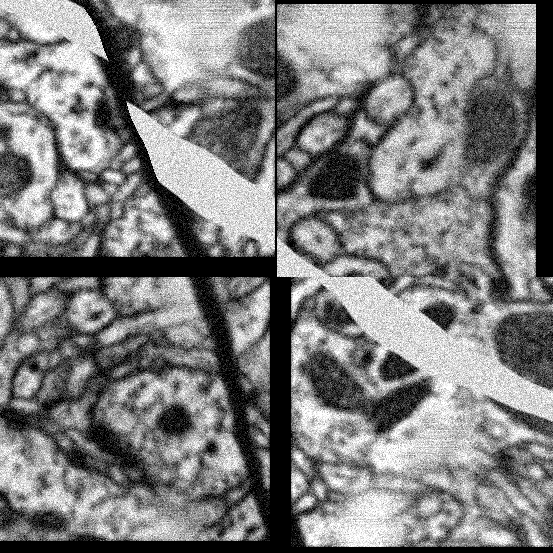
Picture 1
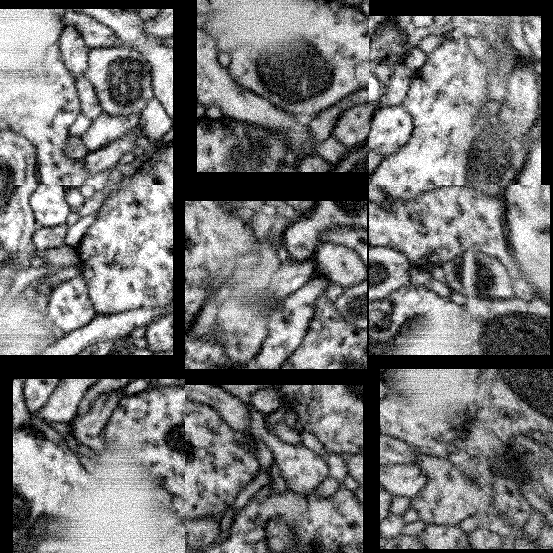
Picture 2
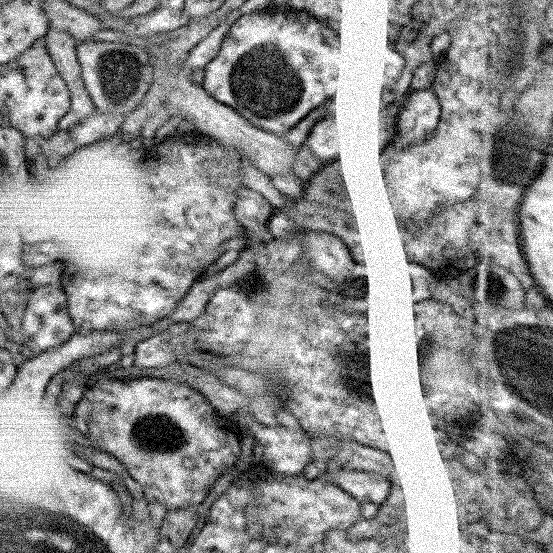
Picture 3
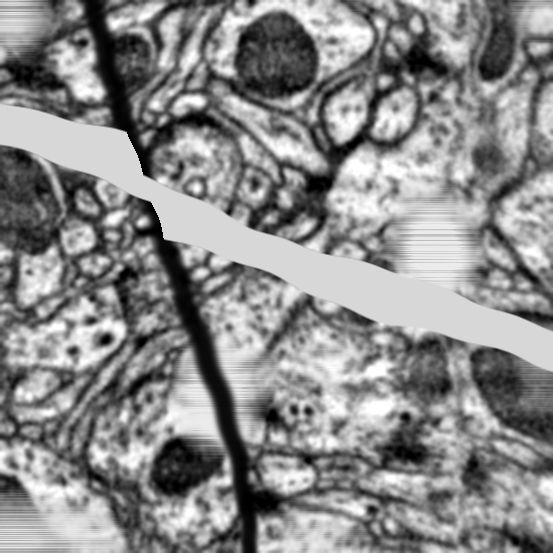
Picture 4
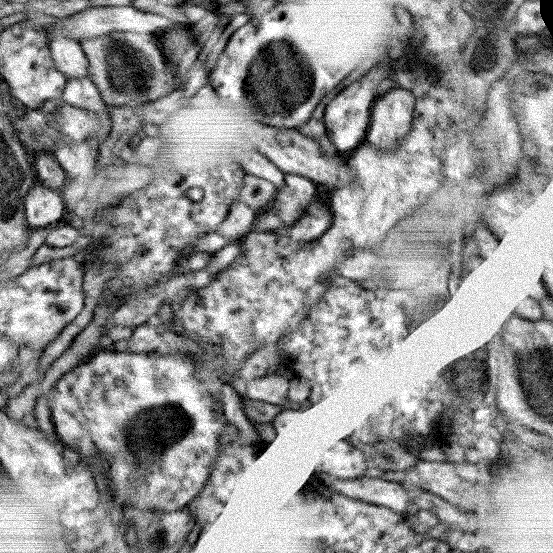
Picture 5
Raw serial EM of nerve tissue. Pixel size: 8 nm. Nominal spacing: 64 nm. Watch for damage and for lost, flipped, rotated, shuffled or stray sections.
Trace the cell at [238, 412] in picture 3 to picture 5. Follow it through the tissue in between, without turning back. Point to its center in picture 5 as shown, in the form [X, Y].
[338, 458]

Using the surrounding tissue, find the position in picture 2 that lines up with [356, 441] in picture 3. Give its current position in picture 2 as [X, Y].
[392, 435]

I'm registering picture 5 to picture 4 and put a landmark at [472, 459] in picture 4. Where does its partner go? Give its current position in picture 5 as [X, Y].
[499, 450]

